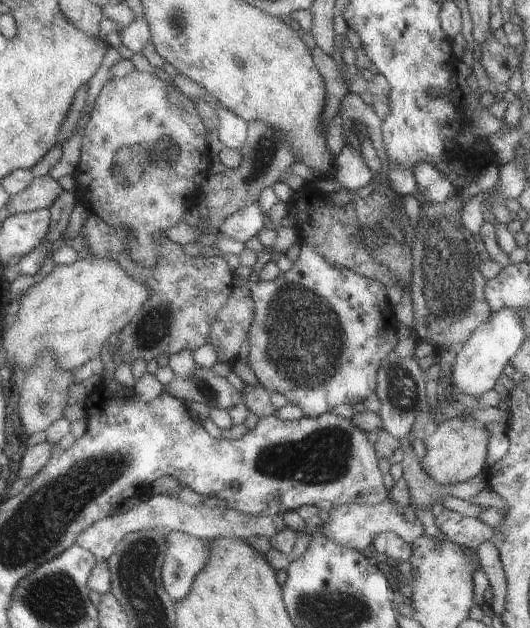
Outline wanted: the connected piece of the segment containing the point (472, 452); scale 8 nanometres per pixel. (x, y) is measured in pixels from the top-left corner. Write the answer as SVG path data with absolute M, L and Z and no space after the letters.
M462 417L443 420L429 429L422 439L425 454L419 459L423 471L439 485L453 485L475 477L477 473L485 470L485 444L487 433L484 425L466 422Z

